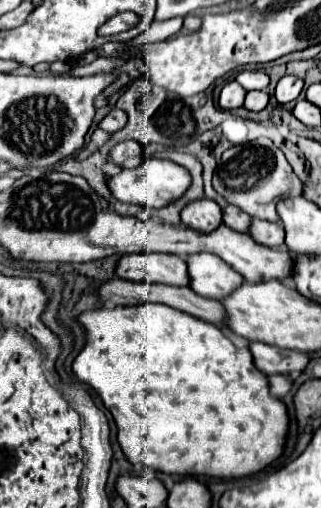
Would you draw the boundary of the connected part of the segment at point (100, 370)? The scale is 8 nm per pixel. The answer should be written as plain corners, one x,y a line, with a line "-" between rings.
146,302
146,304
138,304
138,306
116,306
116,308
86,310
76,320
86,332
86,342
84,342
84,348
80,350
80,354
74,358
72,370
74,370
74,374
80,382
92,386
98,392
104,406
112,412
116,428
118,428
118,444
122,446
126,458
132,464
150,466
156,472
166,472
166,474
238,478
238,476
248,476
248,474
254,474
254,472
266,468
272,460
276,460
280,456
284,440
286,440
286,432
288,432
286,406
278,398
270,396
266,374
258,372
258,368
254,366
254,358
252,358
250,350
246,346
236,348
234,342
216,324
198,320
190,314
182,314
182,312
178,312
170,306
162,306
162,304
156,304
156,302

